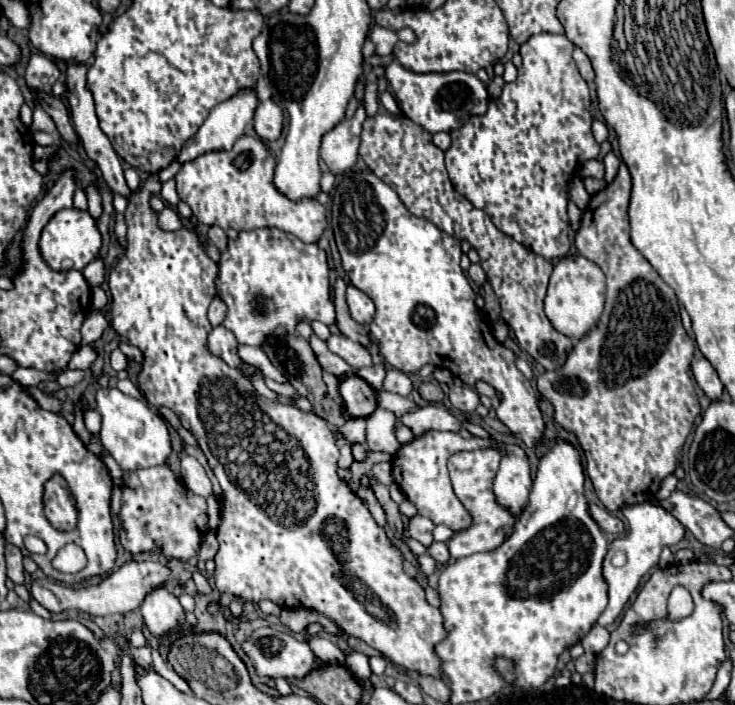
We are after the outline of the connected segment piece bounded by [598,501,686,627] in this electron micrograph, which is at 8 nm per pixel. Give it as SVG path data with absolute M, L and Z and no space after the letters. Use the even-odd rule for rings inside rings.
M646 501L640 505L630 505L624 507L624 517L628 519L628 533L624 535L624 541L614 541L608 549L606 561L604 561L604 579L608 583L608 607L604 609L604 613L598 617L598 625L608 627L614 623L614 619L622 613L624 605L628 603L630 595L638 589L640 579L654 567L658 565L658 557L660 551L664 547L672 547L676 543L680 543L684 539L684 525L680 525L680 521L676 521L676 517L672 517L672 513L668 513L668 509L664 509L658 501ZM616 553L626 553L626 563L622 567L612 565L612 557Z

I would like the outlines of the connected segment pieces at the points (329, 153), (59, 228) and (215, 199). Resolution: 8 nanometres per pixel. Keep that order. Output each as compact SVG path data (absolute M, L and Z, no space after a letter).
M360 101L356 115L352 119L340 121L332 131L328 131L322 137L320 157L326 163L330 173L340 175L340 173L346 173L354 167L354 163L358 159L360 131L362 131L364 119L366 119L364 101Z
M74 207L58 211L48 221L48 225L44 227L42 237L40 237L40 253L42 253L44 261L54 271L64 271L64 269L82 271L90 261L94 261L98 257L100 247L102 247L102 235L98 231L96 219L88 211L80 211L80 209L74 209Z
M240 137L230 151L218 151L218 153L206 153L198 157L196 161L184 163L182 169L176 175L176 185L178 185L178 197L190 205L192 213L196 219L204 225L218 225L222 229L236 229L236 231L246 231L246 229L256 229L256 227L278 227L282 231L288 231L302 239L304 243L316 243L318 237L322 235L326 227L326 211L316 199L304 199L304 201L290 201L272 183L272 173L276 167L276 159L272 151L258 139L258 137Z

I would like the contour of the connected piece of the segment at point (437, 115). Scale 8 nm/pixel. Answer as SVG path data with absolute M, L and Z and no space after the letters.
M392 61L386 67L386 77L394 89L394 95L400 103L404 115L430 133L438 131L452 131L460 127L470 115L486 113L488 105L488 91L486 85L472 73L452 71L452 73L412 73L404 69L398 61Z

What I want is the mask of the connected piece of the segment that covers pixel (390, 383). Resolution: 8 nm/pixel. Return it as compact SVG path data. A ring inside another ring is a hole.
M390 369L386 379L384 379L384 389L406 397L412 391L412 381L410 381L410 377L406 373L400 373L398 369Z

